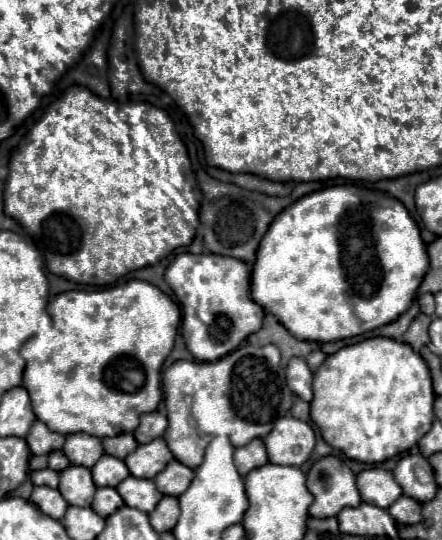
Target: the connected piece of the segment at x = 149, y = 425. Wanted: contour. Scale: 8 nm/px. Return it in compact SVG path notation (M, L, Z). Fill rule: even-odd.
M153 411L153 413L147 413L141 417L141 423L133 435L135 435L137 443L151 443L151 439L161 437L165 433L165 429L167 429L167 417L159 411Z

